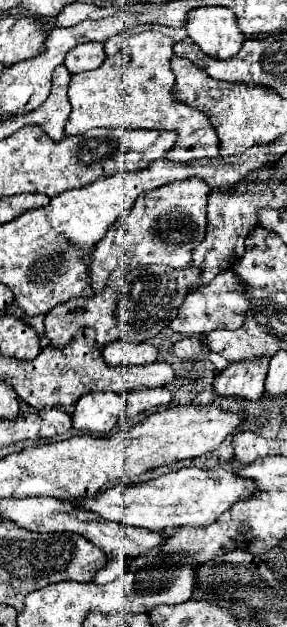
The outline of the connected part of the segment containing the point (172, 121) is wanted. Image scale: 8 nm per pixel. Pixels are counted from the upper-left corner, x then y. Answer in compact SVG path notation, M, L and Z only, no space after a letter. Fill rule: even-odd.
M138 33L132 35L124 47L112 55L106 57L106 61L100 65L100 69L94 71L84 71L76 73L70 79L68 87L68 99L72 103L72 113L68 117L68 123L64 125L66 135L84 135L90 129L96 127L128 127L128 129L164 129L164 131L176 131L176 143L174 147L166 153L166 159L170 161L194 161L202 157L218 157L220 145L216 139L216 131L212 131L212 125L208 123L208 117L202 111L196 111L194 107L188 107L184 103L176 103L172 99L172 83L174 83L174 73L170 69L170 59L174 55L172 51L174 39L166 37L162 33Z

